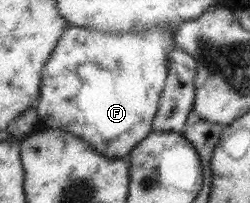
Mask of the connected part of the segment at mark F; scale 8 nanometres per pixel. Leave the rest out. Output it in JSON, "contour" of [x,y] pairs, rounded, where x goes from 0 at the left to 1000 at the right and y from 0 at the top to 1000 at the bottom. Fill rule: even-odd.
{"contour":[[[672,108],[672,118],[648,118],[648,128],[600,128],[600,138],[568,138],[568,148],[520,148],[516,158],[396,158],[376,138],[328,138],[324,128],[292,128],[272,118],[260,143],[252,177],[236,192],[220,246],[204,261],[196,296],[180,310],[176,340],[168,345],[168,399],[160,424],[160,458],[136,502],[132,527],[148,547],[156,616],[180,626],[204,626],[204,635],[232,635],[280,655],[292,670],[348,700],[388,754],[412,759],[412,768],[436,783],[500,783],[512,778],[512,759],[524,739],[568,700],[596,655],[608,650],[608,601],[620,581],[628,537],[636,532],[636,488],[644,483],[644,448],[656,438],[664,384],[672,369],[672,256],[700,236],[700,227],[676,222],[684,192],[668,202],[660,167],[688,167],[712,133],[712,108]],[[316,335],[340,335],[340,365],[308,365]]]}

